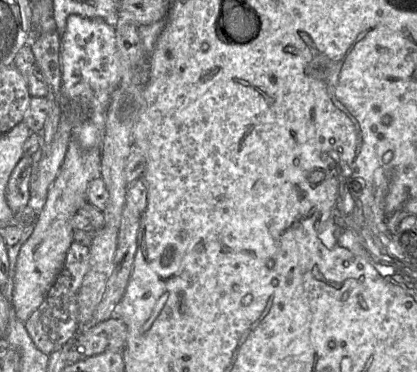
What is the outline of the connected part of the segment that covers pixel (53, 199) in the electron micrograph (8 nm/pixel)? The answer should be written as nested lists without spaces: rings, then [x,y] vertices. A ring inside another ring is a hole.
[[[71,138],[65,158],[49,189],[35,228],[18,253],[11,306],[16,317],[23,323],[42,304],[60,273],[67,251],[73,242],[74,230],[71,220],[85,203],[89,203],[87,187],[91,180],[101,177],[100,170],[101,149],[83,149],[77,141]]]

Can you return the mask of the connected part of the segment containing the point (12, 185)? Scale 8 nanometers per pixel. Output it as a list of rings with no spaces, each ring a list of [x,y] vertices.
[[[23,156],[14,167],[5,190],[9,208],[15,214],[24,209],[30,199],[31,156]]]

